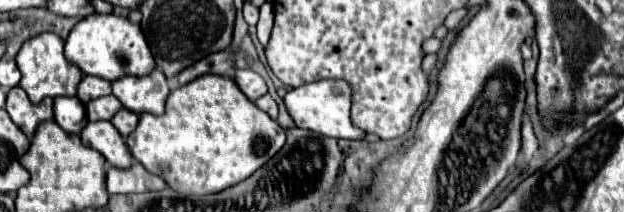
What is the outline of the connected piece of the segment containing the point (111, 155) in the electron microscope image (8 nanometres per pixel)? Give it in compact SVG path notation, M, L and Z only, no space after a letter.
M90 121L80 133L80 137L86 147L100 151L110 165L118 169L128 169L132 165L132 155L126 143L122 141L122 135L110 121L96 121L96 123Z

